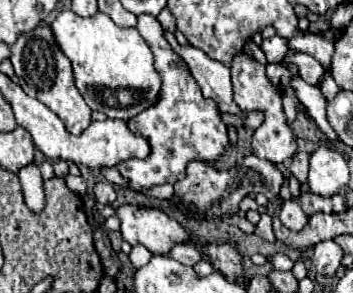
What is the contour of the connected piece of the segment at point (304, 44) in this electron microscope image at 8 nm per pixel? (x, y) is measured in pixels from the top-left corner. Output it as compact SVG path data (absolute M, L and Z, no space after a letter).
M323 31L321 33L311 33L311 35L297 35L297 37L289 39L289 47L313 55L321 65L325 65L325 69L331 63L333 43L325 37Z

